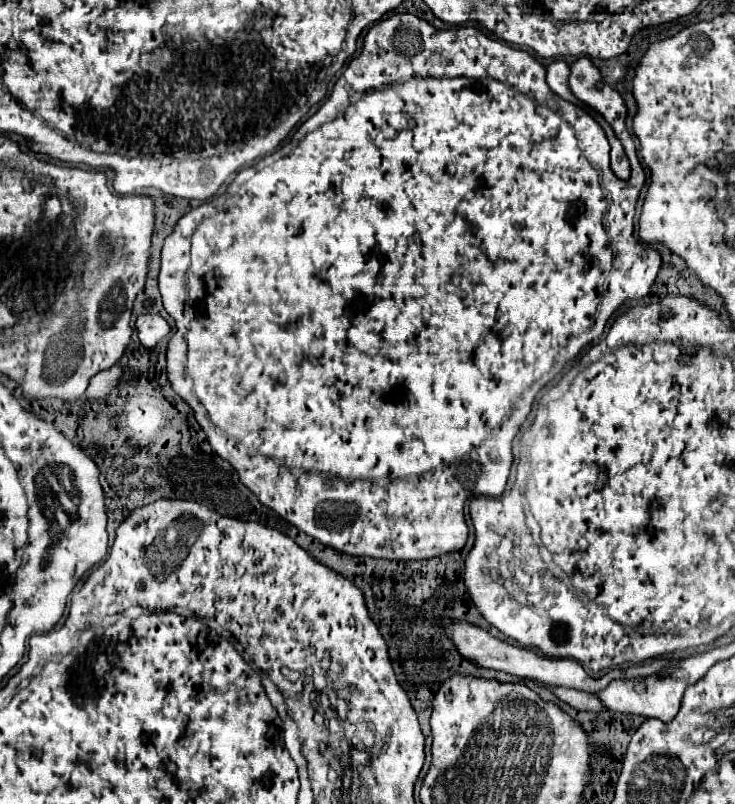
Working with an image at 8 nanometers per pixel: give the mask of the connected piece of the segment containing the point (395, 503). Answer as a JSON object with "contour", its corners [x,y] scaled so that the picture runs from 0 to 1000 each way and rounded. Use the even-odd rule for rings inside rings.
{"contour":[[[535,17],[518,27],[513,27],[497,45],[497,55],[494,55],[494,65],[480,72],[472,82],[472,87],[467,90],[467,95],[459,100],[459,104],[453,107],[453,114],[448,119],[448,127],[442,127],[431,139],[429,144],[423,144],[418,152],[412,152],[407,157],[407,162],[401,167],[415,167],[407,179],[401,179],[393,189],[385,189],[382,187],[382,194],[374,197],[374,201],[358,206],[358,209],[350,209],[344,214],[341,221],[336,224],[322,224],[317,226],[306,241],[273,254],[271,259],[254,264],[238,281],[235,291],[227,294],[224,303],[222,303],[222,311],[219,311],[219,336],[216,336],[216,361],[219,361],[219,371],[222,371],[222,383],[227,386],[227,391],[238,398],[238,408],[241,413],[233,418],[230,423],[230,433],[227,433],[227,465],[230,465],[230,475],[235,480],[235,485],[263,507],[265,512],[265,520],[268,525],[273,527],[273,532],[279,535],[282,540],[282,547],[284,552],[290,555],[290,560],[306,570],[322,587],[325,587],[325,595],[331,597],[331,602],[355,622],[355,627],[366,629],[369,634],[374,634],[382,644],[388,644],[390,649],[396,649],[399,654],[404,654],[410,662],[420,664],[423,669],[434,672],[437,677],[442,679],[450,679],[461,687],[469,687],[469,689],[478,689],[478,692],[501,692],[507,694],[520,694],[528,697],[578,697],[578,694],[592,694],[592,692],[600,692],[600,689],[608,689],[608,687],[616,687],[616,684],[627,684],[635,674],[635,662],[633,659],[633,647],[630,647],[630,627],[635,619],[646,617],[646,614],[654,614],[654,617],[682,617],[684,609],[687,609],[687,597],[693,592],[693,585],[695,585],[695,575],[698,575],[698,567],[695,567],[695,550],[698,545],[703,542],[706,537],[706,530],[709,525],[717,520],[717,515],[722,512],[725,504],[725,495],[731,493],[735,484],[740,483],[747,475],[761,466],[767,459],[773,449],[784,445],[789,438],[804,425],[816,420],[820,415],[820,408],[826,403],[826,398],[831,396],[831,391],[848,378],[848,373],[861,373],[861,371],[875,371],[883,366],[886,361],[886,353],[891,351],[894,346],[894,338],[899,333],[899,318],[894,311],[883,308],[883,306],[875,306],[869,303],[864,296],[861,296],[861,266],[864,266],[864,254],[867,254],[867,246],[869,246],[869,236],[875,234],[878,229],[878,214],[867,199],[867,192],[864,192],[864,179],[861,179],[861,197],[859,197],[859,209],[861,209],[861,219],[859,216],[859,209],[856,209],[856,199],[850,194],[850,189],[856,189],[856,164],[853,164],[853,157],[850,157],[850,147],[853,147],[853,132],[845,122],[845,117],[831,109],[818,90],[799,75],[799,72],[788,72],[782,80],[777,80],[777,87],[774,82],[766,77],[766,75],[758,75],[752,80],[744,82],[744,102],[741,102],[741,85],[725,72],[720,70],[717,65],[712,62],[703,62],[703,60],[695,60],[693,55],[687,52],[679,52],[679,50],[671,50],[665,47],[663,42],[657,42],[654,37],[644,35],[644,32],[630,32],[630,35],[616,35],[616,37],[592,37],[584,27],[562,20],[562,17]],[[556,97],[600,97],[600,100],[556,100]],[[728,124],[755,124],[755,129],[763,134],[763,142],[766,142],[766,149],[763,149],[763,142],[739,142],[739,129],[731,129]],[[799,129],[801,134],[812,137],[807,139],[812,144],[812,149],[818,152],[818,157],[807,149],[804,142],[799,142],[793,132]]]}

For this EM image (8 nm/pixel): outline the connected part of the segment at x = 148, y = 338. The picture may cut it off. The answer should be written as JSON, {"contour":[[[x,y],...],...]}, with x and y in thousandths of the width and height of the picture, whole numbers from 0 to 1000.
{"contour":[[[195,391],[186,396],[184,400],[186,405],[186,418],[189,418],[189,425],[197,430],[197,433],[211,433],[214,425],[230,415],[230,403],[224,396],[219,396],[216,391]]]}

